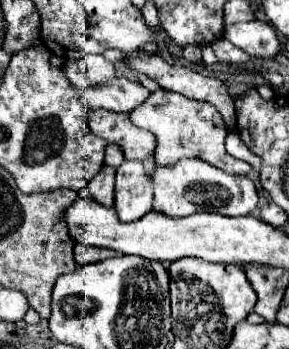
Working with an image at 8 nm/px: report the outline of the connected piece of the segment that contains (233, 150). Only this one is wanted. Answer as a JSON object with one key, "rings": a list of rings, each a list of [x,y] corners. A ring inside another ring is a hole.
{"rings":[[[230,131],[226,137],[225,147],[227,152],[240,160],[244,160],[253,169],[259,171],[262,165],[262,160],[260,157],[256,156],[250,149],[240,140],[240,137],[236,132]]]}

